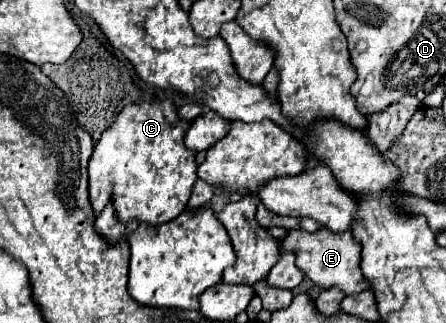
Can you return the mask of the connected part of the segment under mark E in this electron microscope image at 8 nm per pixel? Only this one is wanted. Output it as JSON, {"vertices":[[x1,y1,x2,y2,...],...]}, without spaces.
{"vertices":[[318,228,316,232,288,230,286,236,280,240,280,250,294,252,298,268,320,288,340,288,348,296,368,288,368,282,360,272,360,242,350,230,340,234,328,232,328,228]]}

